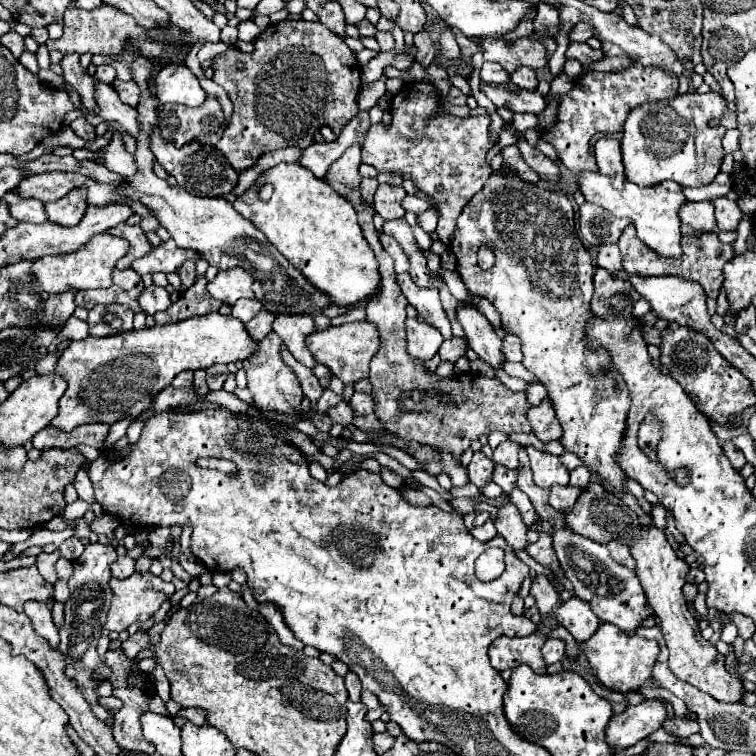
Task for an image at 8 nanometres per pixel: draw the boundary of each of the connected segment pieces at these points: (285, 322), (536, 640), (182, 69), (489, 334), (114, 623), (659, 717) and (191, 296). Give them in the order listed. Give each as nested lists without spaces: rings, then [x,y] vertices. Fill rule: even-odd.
[[[277,315],[273,321],[273,331],[281,337],[299,363],[309,369],[315,365],[315,359],[305,345],[305,337],[315,331],[311,315]]]
[[[535,631],[527,637],[499,637],[489,647],[489,659],[491,665],[497,671],[513,669],[519,663],[527,663],[535,673],[545,673],[547,665],[541,657],[541,645],[545,643],[545,635]]]
[[[181,63],[165,65],[155,75],[155,97],[159,103],[181,103],[187,107],[199,107],[207,95],[199,85],[197,77],[189,71],[189,67]]]
[[[459,303],[457,307],[457,319],[461,327],[465,329],[465,335],[469,339],[469,347],[477,353],[479,359],[489,363],[493,369],[503,367],[507,361],[503,355],[503,341],[497,337],[489,321],[471,305]]]
[[[133,573],[127,579],[111,579],[111,589],[113,589],[113,599],[111,599],[111,609],[105,621],[105,629],[109,631],[125,631],[133,623],[143,623],[149,617],[153,617],[159,607],[173,597],[175,585],[161,581],[161,577],[155,577],[153,573]]]
[[[645,699],[639,705],[627,705],[623,713],[611,717],[607,727],[607,743],[613,751],[627,749],[661,729],[665,719],[667,709],[659,699]]]
[[[199,277],[195,285],[191,285],[185,293],[181,293],[177,303],[173,303],[167,311],[155,313],[153,315],[155,321],[159,325],[165,325],[165,323],[177,323],[195,315],[207,315],[211,311],[219,311],[223,303],[219,299],[213,299],[205,285],[207,285],[207,279]]]

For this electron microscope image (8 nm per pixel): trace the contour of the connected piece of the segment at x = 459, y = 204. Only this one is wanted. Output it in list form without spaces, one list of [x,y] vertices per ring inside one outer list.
[[[415,81],[391,101],[391,125],[373,125],[363,145],[363,163],[375,167],[379,173],[409,173],[417,189],[437,201],[439,241],[447,247],[453,239],[455,221],[469,199],[481,191],[493,169],[487,163],[487,151],[493,147],[489,141],[489,115],[479,117],[453,117],[439,111],[437,89],[431,83]]]

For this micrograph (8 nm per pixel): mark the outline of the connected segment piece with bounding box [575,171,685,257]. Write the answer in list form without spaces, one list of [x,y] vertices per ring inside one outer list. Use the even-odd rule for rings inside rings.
[[[597,171],[595,173],[579,173],[575,177],[575,181],[577,181],[583,197],[589,203],[595,203],[595,205],[611,211],[615,217],[629,217],[637,229],[637,237],[647,247],[651,247],[653,251],[657,251],[659,255],[665,255],[665,257],[681,255],[681,245],[679,245],[681,221],[677,217],[677,211],[685,203],[685,197],[681,193],[679,183],[667,181],[667,183],[657,183],[655,187],[639,187],[631,181],[625,181],[623,191],[617,191],[617,189],[613,189],[611,181]]]

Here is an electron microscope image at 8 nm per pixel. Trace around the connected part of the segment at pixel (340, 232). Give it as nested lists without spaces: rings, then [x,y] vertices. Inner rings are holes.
[[[299,163],[275,165],[273,169],[263,173],[251,189],[247,189],[241,197],[237,197],[233,207],[245,219],[251,219],[251,223],[255,223],[255,227],[267,237],[267,241],[273,247],[277,247],[277,251],[285,259],[289,259],[289,263],[293,267],[297,267],[305,275],[305,279],[311,281],[311,285],[315,289],[329,295],[333,305],[351,307],[351,305],[357,305],[359,301],[367,301],[369,295],[375,295],[375,291],[379,287],[379,267],[377,267],[377,259],[375,259],[369,243],[363,239],[353,205],[347,199],[343,199],[325,179],[317,179],[309,169],[301,167]],[[265,181],[273,183],[273,187],[275,187],[273,197],[267,203],[263,203],[257,197],[257,187],[259,187],[259,183],[265,183]]]

